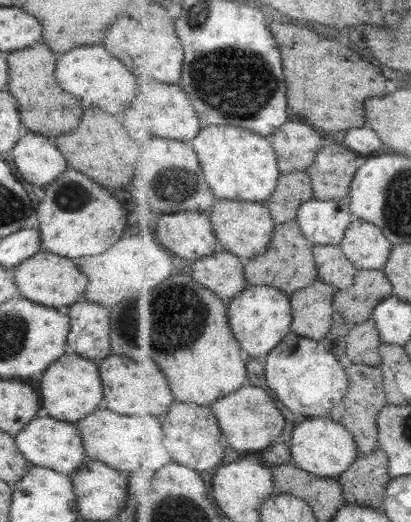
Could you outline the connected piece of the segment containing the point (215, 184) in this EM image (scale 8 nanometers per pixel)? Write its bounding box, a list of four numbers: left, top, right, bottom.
[192,126,282,204]

